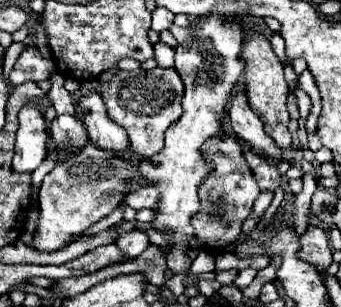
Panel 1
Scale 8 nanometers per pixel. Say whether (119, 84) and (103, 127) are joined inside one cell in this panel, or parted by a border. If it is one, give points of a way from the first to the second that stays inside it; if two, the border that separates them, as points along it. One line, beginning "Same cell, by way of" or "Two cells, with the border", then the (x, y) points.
Two cells, with the border (99, 90), (106, 104), (108, 117), (128, 134), (129, 148)

